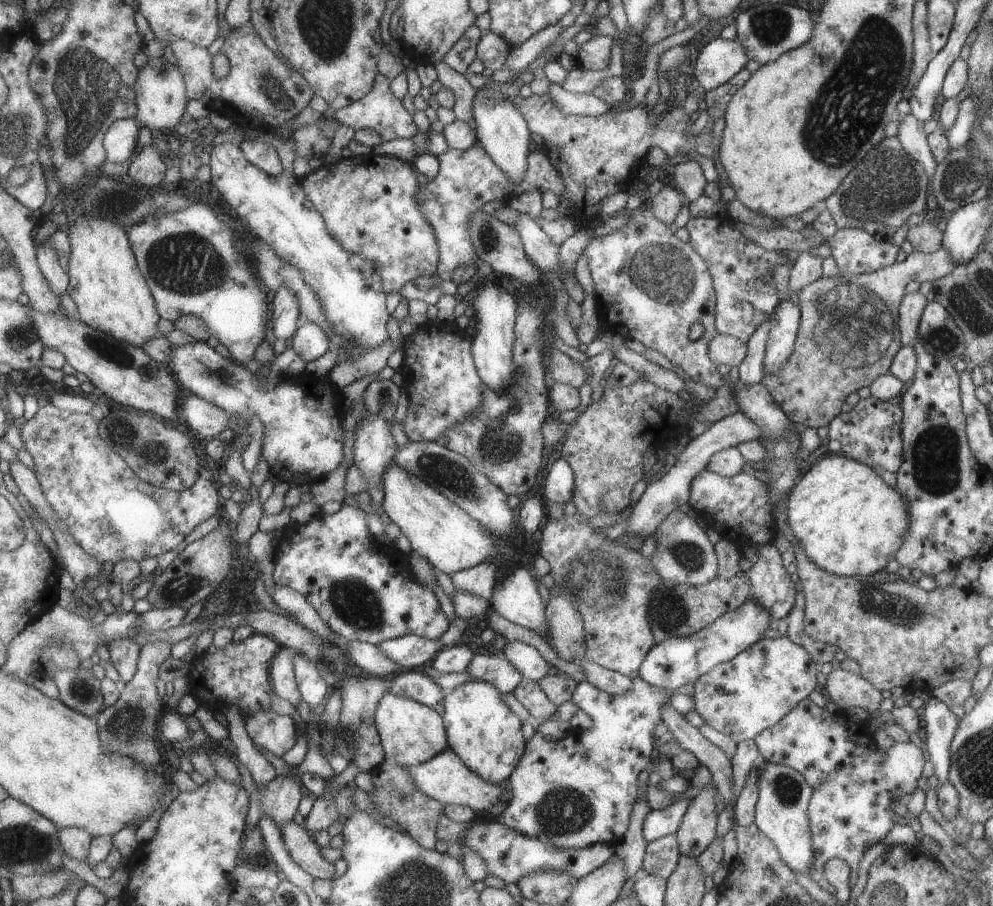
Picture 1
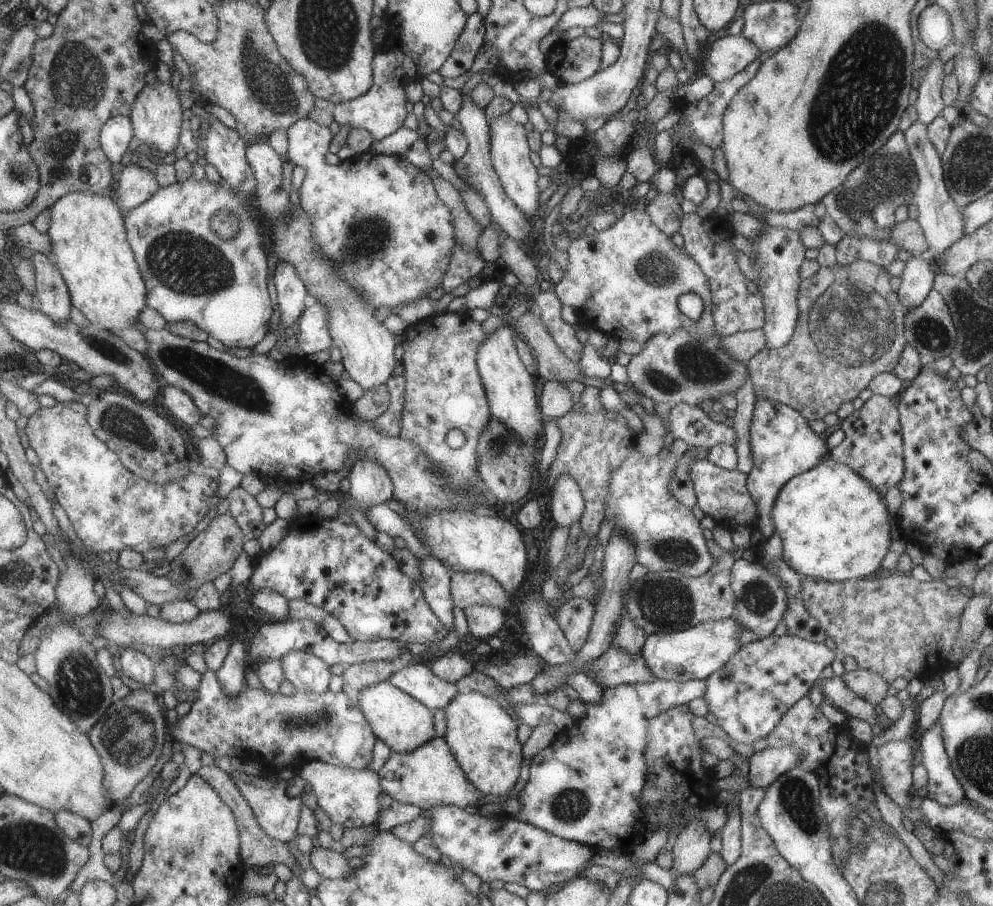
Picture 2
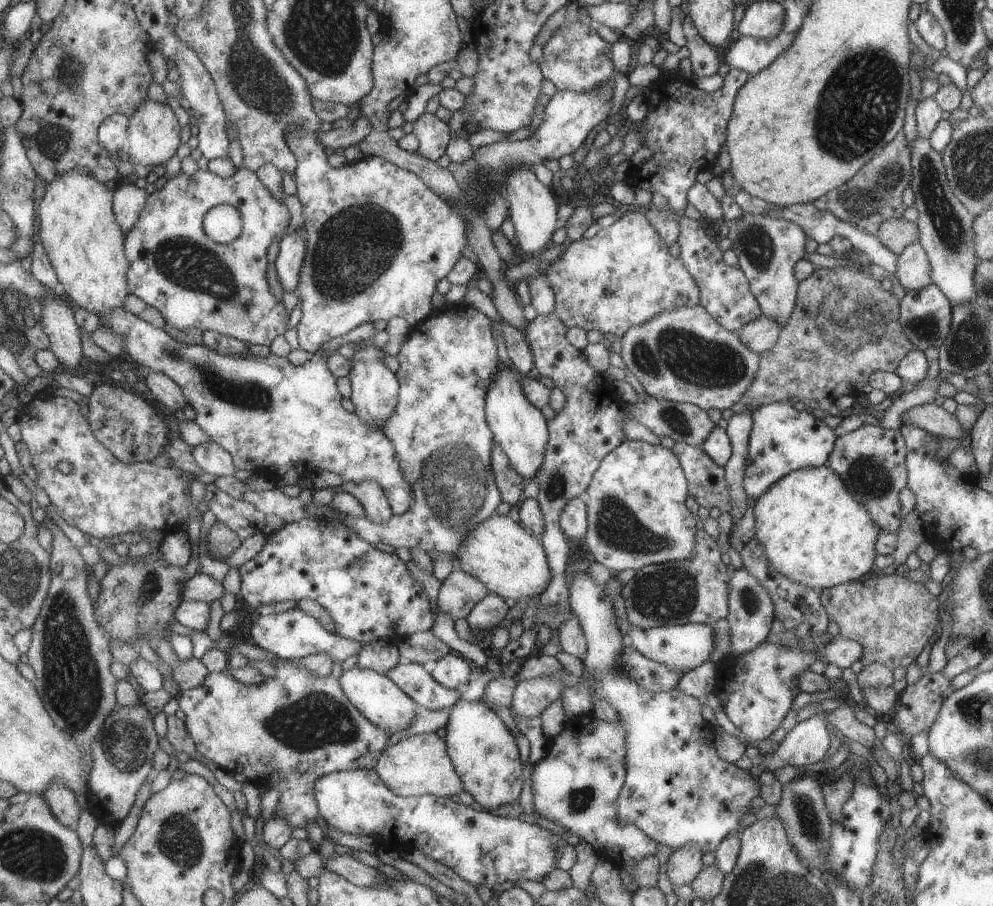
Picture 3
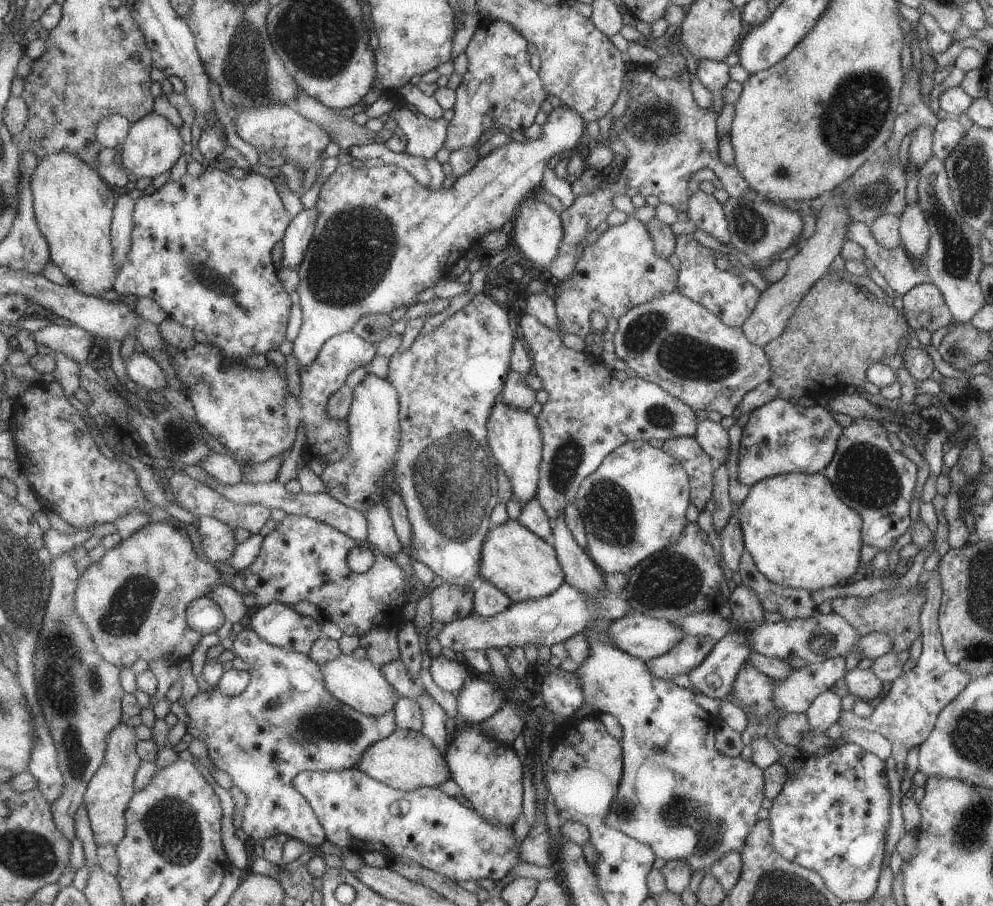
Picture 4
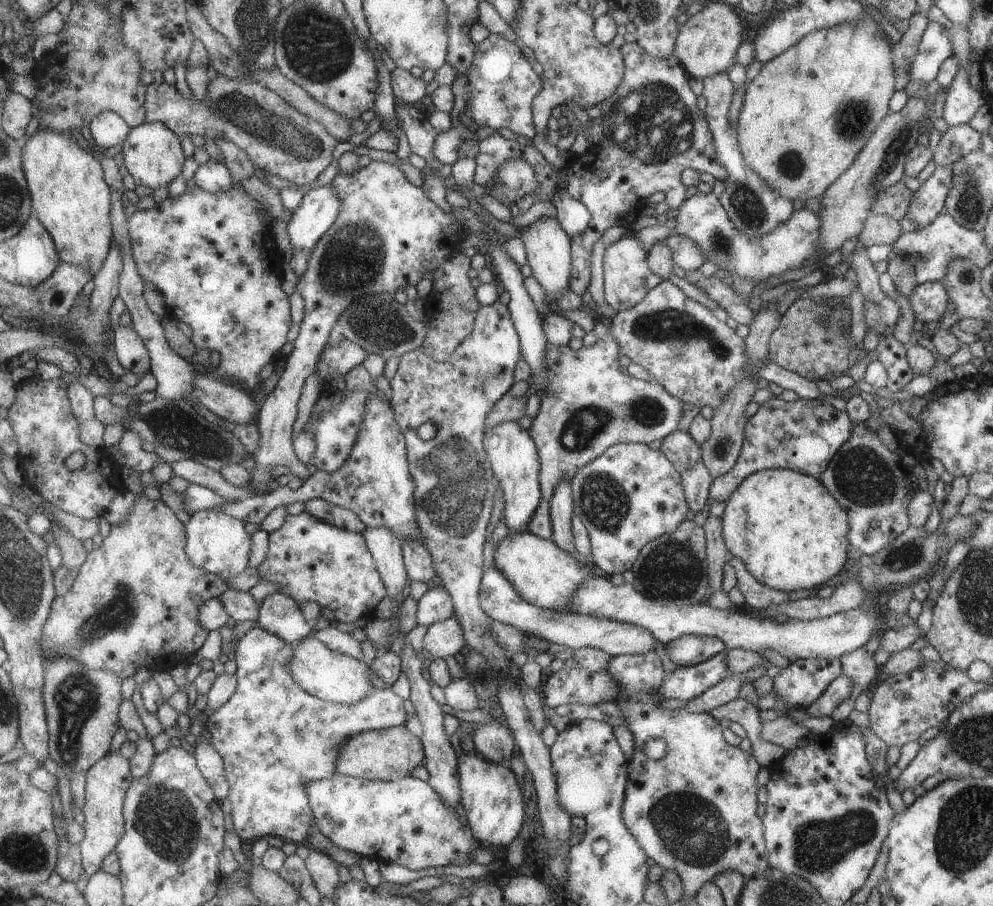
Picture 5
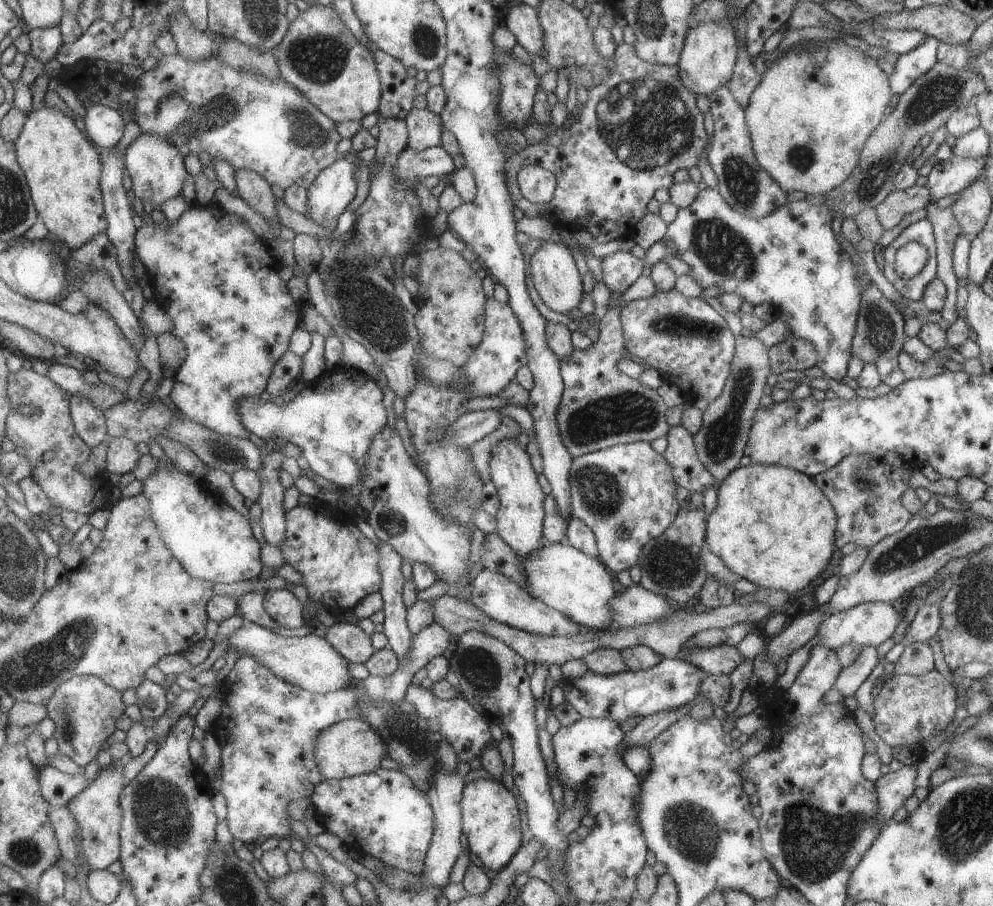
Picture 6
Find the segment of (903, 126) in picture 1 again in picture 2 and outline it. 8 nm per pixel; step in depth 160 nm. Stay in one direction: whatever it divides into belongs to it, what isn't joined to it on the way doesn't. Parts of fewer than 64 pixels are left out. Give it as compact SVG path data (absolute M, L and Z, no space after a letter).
M919 120L913 121L902 133L904 134L909 156L913 161L913 168L918 178L918 185L912 198L912 204L915 204L918 210L916 221L922 228L928 244L929 250L927 255L930 255L931 260L935 263L937 261L942 262L945 249L963 236L962 226L964 222L961 218L961 210L957 208L957 205L947 194L940 154L927 138L926 124Z

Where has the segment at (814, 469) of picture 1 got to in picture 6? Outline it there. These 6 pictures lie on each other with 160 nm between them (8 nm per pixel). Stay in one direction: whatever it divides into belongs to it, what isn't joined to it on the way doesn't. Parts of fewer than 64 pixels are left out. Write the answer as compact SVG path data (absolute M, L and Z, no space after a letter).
M752 463L746 467L737 466L726 477L719 482L717 488L717 504L714 509L705 517L705 540L707 541L707 548L713 551L725 564L728 569L731 569L735 574L742 576L754 585L762 588L773 588L773 590L785 590L785 592L792 594L805 588L807 584L811 584L829 562L836 560L838 550L834 546L834 534L836 529L836 514L834 513L831 503L825 498L825 495L819 490L817 484L813 479L806 474L797 472L789 467L779 465L766 465L765 463Z

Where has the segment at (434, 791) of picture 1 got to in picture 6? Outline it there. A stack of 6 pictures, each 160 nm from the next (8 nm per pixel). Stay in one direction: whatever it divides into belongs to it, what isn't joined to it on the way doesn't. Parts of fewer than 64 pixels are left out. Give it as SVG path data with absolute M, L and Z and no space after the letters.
M361 718L339 721L320 730L314 748L319 772L325 780L372 773L380 768L379 760L384 756L387 756L385 741L365 719Z

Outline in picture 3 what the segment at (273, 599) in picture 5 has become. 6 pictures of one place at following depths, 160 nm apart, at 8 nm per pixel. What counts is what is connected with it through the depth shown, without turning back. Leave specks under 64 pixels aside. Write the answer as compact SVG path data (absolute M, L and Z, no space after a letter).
M297 608L274 615L258 615L250 626L249 634L255 645L283 661L295 661L307 655L324 654L332 662L341 663L349 656L357 656L362 647L359 641L330 633L317 622L315 617Z

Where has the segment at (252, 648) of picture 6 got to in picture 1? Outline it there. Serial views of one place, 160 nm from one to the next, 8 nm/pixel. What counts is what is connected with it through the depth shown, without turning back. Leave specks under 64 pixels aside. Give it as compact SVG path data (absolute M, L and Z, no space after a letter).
M385 692L377 703L374 725L385 758L405 767L424 763L448 746L442 716L439 716L433 707L392 695L389 692Z

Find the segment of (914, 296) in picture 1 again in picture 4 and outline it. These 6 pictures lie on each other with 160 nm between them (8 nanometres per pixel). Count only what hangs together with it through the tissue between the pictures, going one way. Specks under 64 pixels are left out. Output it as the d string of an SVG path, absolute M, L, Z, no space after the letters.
M916 202L906 206L899 216L901 246L911 261L919 263L923 260L924 252L928 247L928 228L923 211Z

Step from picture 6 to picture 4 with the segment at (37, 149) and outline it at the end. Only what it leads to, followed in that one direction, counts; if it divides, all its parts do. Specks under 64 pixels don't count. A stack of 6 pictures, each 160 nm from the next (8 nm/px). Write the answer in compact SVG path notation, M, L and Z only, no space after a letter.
M73 153L38 159L31 175L36 215L50 246L50 260L68 282L87 296L103 296L116 286L120 268L114 257L112 222L119 191L100 172Z

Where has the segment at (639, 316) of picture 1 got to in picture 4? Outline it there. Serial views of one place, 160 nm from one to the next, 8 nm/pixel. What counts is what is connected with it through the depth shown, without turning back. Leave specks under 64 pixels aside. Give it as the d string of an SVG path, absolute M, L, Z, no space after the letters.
M633 216L622 224L610 226L597 240L584 246L574 262L569 278L552 281L556 284L554 307L560 334L571 333L583 338L591 332L589 313L600 312L616 320L629 309L652 298L676 290L678 270L665 257L654 251L646 226Z

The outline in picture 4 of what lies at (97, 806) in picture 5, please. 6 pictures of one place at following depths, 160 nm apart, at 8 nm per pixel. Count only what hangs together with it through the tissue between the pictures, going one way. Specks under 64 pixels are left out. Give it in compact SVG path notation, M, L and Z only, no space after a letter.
M126 718L108 736L108 751L105 755L105 762L92 778L84 796L84 804L90 814L96 836L95 844L91 843L93 846L107 843L117 846L125 838L128 829L126 810L136 793L136 776L141 763L144 761L138 753L140 742L137 734L135 734L135 727L129 726Z

